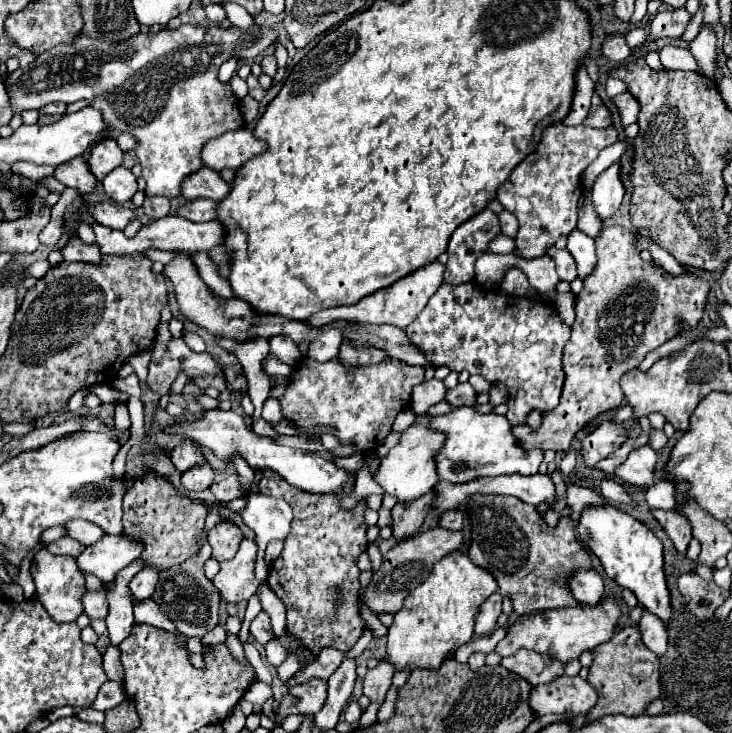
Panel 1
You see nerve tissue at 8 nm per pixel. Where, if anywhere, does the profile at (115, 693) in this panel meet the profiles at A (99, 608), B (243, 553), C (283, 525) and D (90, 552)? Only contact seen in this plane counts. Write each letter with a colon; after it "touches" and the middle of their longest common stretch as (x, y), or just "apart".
A: apart
B: apart
C: apart
D: apart

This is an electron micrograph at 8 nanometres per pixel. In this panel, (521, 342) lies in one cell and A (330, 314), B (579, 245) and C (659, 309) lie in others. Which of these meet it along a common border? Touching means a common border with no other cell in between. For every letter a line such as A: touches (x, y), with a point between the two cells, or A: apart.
A: touches (425, 305)
B: apart
C: touches (563, 372)

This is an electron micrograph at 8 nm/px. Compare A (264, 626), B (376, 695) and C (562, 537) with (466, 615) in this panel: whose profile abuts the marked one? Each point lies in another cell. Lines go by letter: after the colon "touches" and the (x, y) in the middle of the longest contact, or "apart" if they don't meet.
A: apart
B: touches (389, 664)
C: touches (485, 570)

